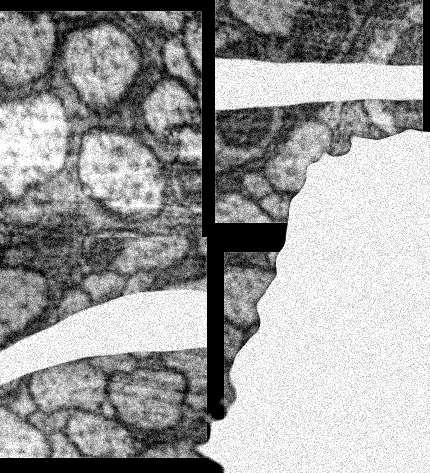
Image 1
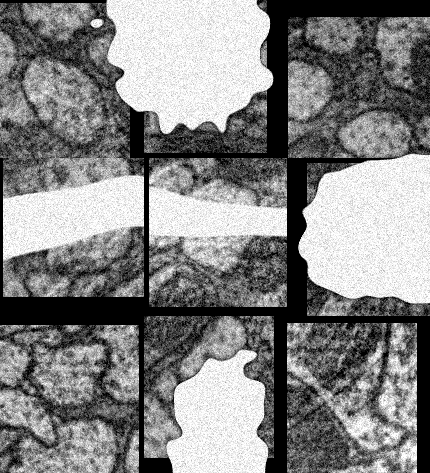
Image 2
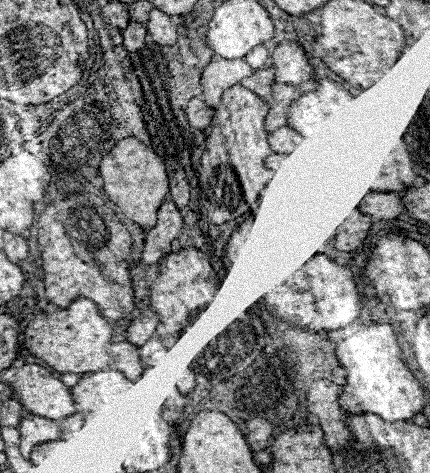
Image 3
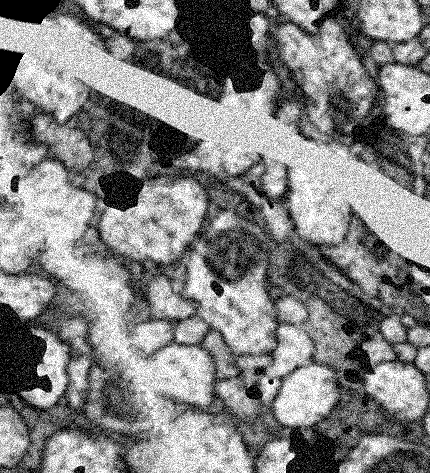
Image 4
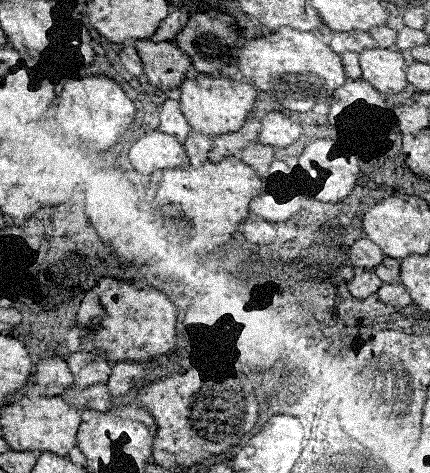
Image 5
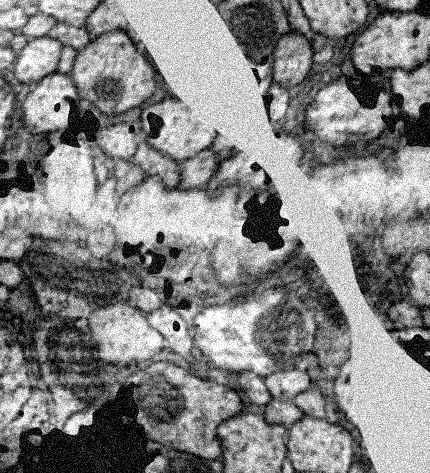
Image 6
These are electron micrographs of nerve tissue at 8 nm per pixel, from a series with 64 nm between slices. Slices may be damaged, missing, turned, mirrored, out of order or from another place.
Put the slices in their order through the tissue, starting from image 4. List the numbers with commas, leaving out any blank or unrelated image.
4, 3, 6, 1, 5, 2

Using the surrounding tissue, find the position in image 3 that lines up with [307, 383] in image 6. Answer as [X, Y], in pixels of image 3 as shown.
[190, 388]

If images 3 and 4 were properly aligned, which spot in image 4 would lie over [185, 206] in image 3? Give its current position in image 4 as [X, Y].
[262, 210]

